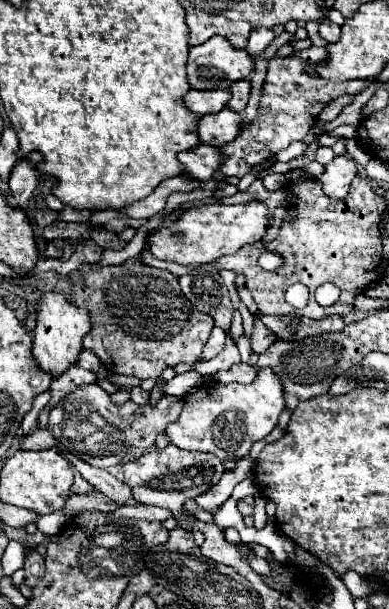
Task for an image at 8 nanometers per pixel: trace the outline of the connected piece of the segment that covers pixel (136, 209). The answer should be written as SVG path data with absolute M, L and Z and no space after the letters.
M179 175L175 179L167 179L163 181L149 197L137 201L135 205L127 207L127 209L121 209L121 213L133 217L133 219L149 219L153 215L157 215L159 211L163 211L165 207L165 201L167 197L173 193L173 191L193 191L201 185L201 181L189 181L185 175Z

